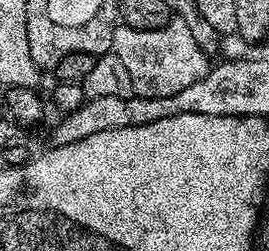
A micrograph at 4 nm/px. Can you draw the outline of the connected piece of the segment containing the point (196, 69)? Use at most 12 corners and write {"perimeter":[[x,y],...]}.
{"perimeter":[[119,26],[112,55],[134,96],[167,98],[209,73],[197,36]]}

